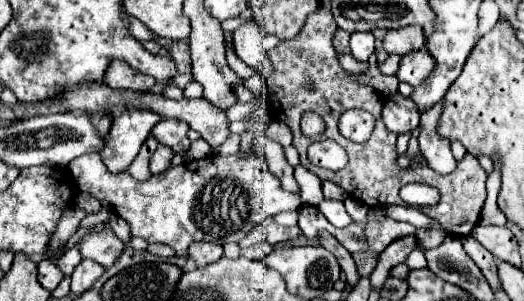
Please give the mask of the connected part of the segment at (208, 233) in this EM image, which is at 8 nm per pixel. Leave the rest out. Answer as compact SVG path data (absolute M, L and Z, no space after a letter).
M97 152L75 158L69 164L69 170L75 178L77 188L101 202L109 202L115 214L131 226L133 236L141 236L147 242L169 244L175 250L175 256L187 256L187 250L193 242L213 242L221 246L229 242L239 242L265 218L283 210L297 210L301 204L301 196L283 190L279 180L269 172L267 162L253 156L253 152L249 152L245 158L211 154L201 160L189 160L185 164L171 166L161 174L151 174L145 182L135 180L129 172L111 174Z

